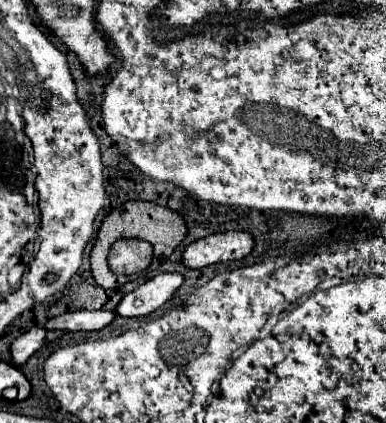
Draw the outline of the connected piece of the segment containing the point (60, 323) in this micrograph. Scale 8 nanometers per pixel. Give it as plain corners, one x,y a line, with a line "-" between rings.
70,311
58,317
52,317
46,323
46,329
66,329
66,331
98,331
112,323
116,317
114,311

